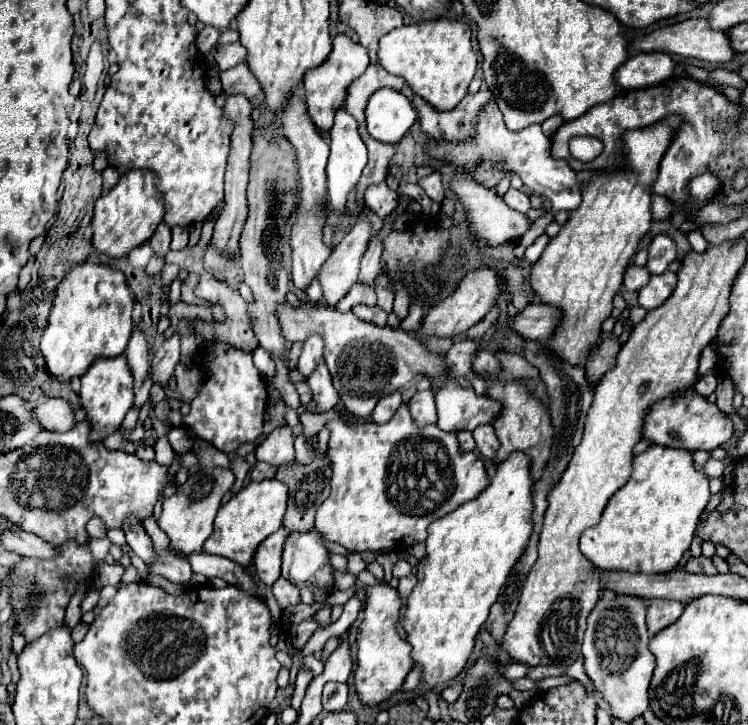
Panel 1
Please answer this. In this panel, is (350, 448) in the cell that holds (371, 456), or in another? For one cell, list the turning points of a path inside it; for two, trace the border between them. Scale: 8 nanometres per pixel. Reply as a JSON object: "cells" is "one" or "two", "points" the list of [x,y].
{"cells":"one","points":[[359,456]]}

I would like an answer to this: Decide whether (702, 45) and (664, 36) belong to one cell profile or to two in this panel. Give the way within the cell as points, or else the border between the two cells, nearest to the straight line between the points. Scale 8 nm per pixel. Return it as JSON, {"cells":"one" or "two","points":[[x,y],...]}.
{"cells":"one","points":[[683,40]]}

